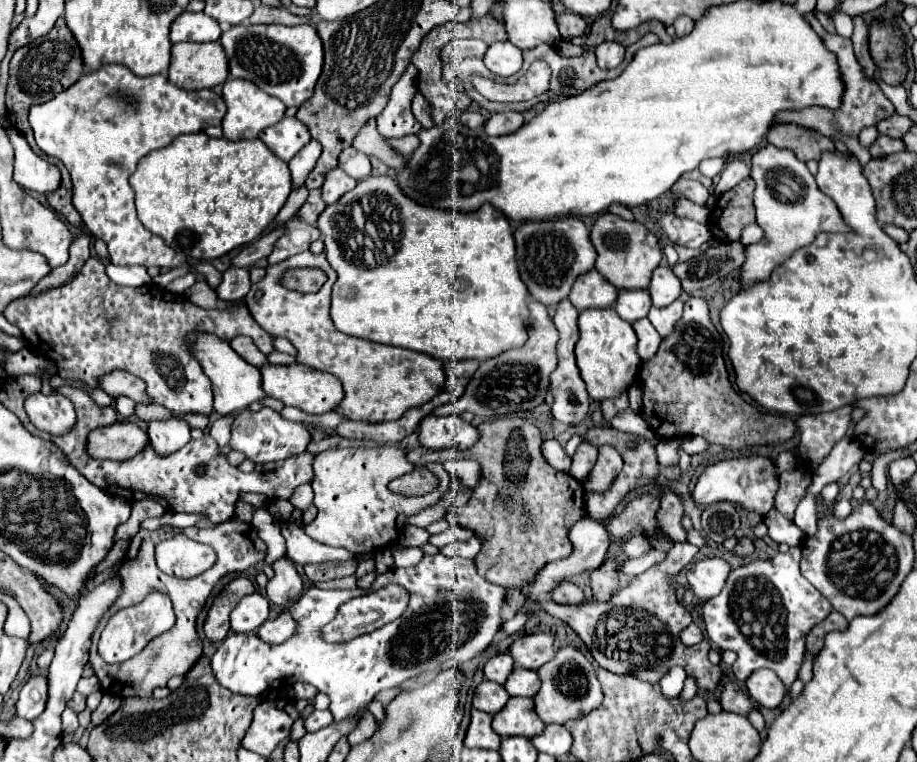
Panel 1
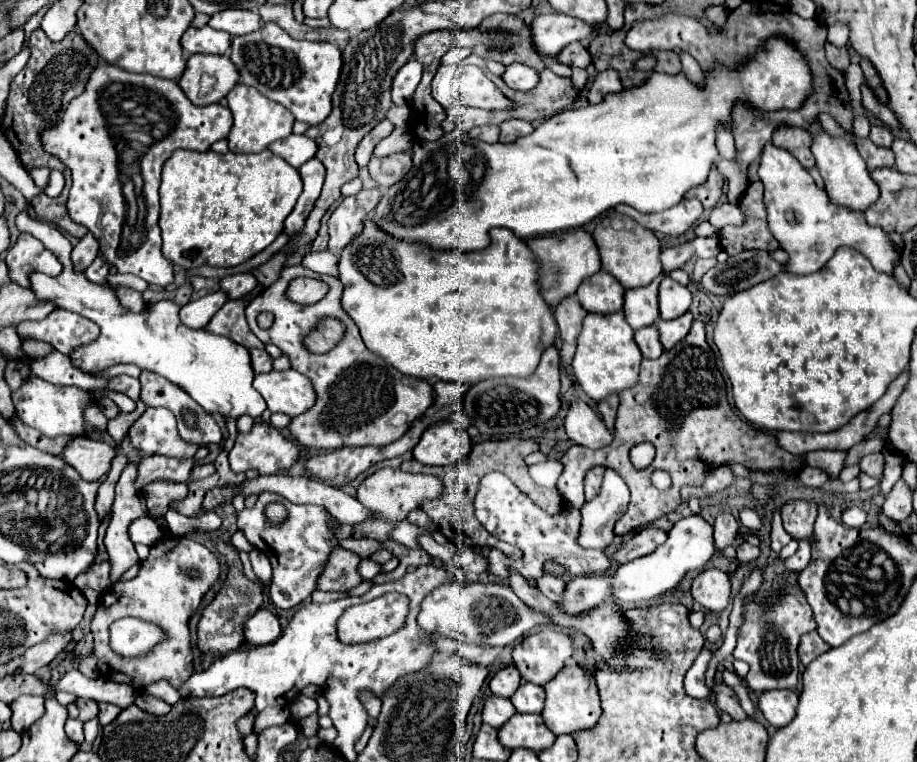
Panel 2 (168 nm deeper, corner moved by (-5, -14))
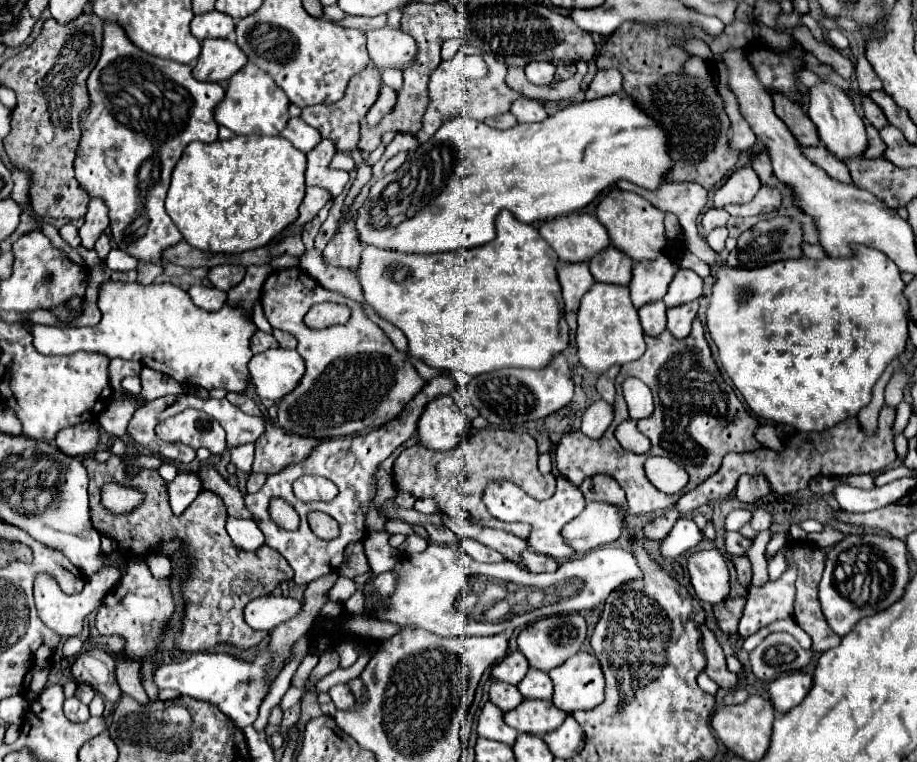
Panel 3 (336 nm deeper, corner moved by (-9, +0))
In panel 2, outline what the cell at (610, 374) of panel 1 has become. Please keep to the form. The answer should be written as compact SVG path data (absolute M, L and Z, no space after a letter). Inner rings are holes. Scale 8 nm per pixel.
M622 312L614 314L588 314L584 318L584 328L578 336L578 348L572 360L574 376L580 388L594 400L600 402L610 394L620 394L626 388L638 384L642 354L634 342L634 330L624 320Z

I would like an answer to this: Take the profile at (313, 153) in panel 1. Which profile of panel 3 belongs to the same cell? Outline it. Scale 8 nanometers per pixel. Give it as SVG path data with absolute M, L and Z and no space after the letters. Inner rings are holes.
M320 140L320 144L308 154L308 170L305 172L306 185L322 187L331 193L332 198L340 195L350 179L344 170L330 168L332 158L338 148L330 140Z

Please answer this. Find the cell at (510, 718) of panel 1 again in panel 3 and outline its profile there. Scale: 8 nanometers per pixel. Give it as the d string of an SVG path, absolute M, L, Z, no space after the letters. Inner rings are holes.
M522 700L520 706L504 714L504 722L518 732L544 736L556 730L568 714L558 710L550 700Z

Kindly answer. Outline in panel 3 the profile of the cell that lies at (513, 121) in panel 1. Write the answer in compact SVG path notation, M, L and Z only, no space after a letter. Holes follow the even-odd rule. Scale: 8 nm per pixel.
M530 98L514 100L510 112L518 118L518 122L542 122L548 116L544 106L536 100L530 100Z

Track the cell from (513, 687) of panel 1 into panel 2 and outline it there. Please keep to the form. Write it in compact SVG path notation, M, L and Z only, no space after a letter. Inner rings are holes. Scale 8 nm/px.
M522 682L510 700L518 712L540 714L544 708L544 686Z

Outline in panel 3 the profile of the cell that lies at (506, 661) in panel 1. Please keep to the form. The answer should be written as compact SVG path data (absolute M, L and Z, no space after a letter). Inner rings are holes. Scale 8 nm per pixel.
M512 652L512 654L504 656L504 658L500 660L500 664L496 664L496 666L492 668L492 674L494 674L494 678L500 680L500 682L518 684L518 682L526 676L528 666L530 666L530 664L528 664L528 660L526 660L526 656L524 656L522 652Z

